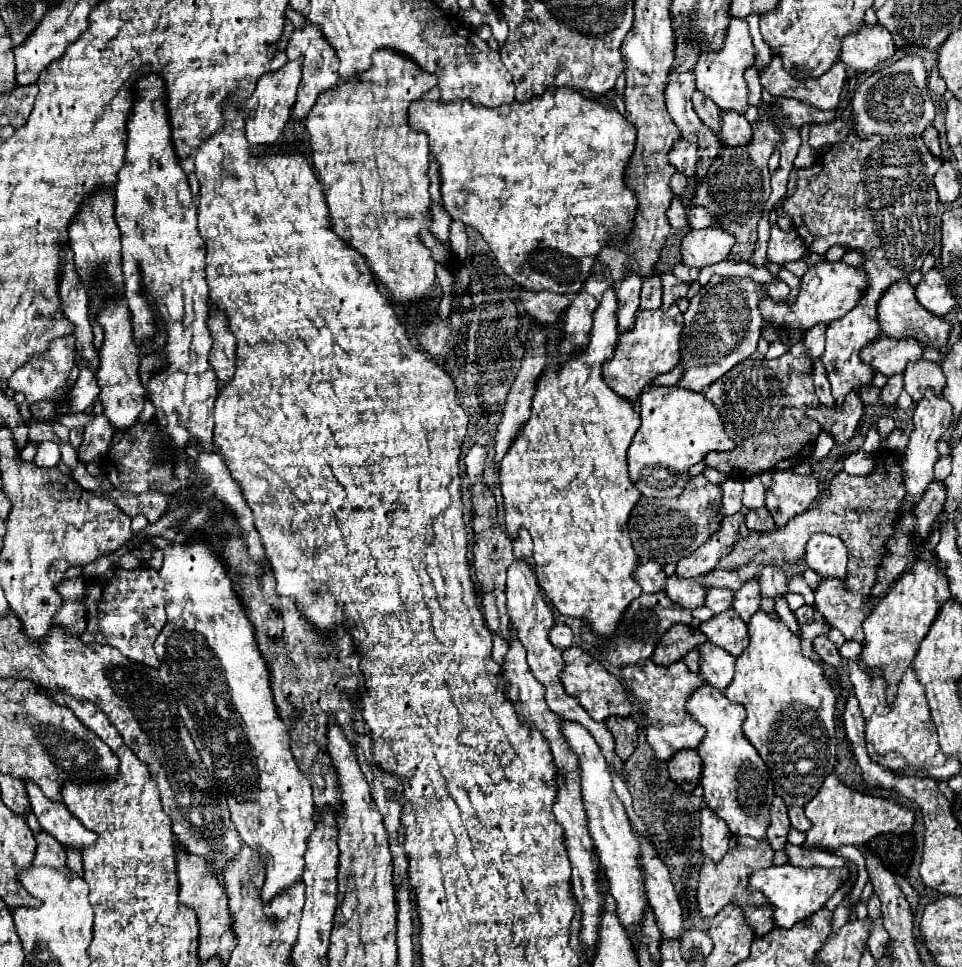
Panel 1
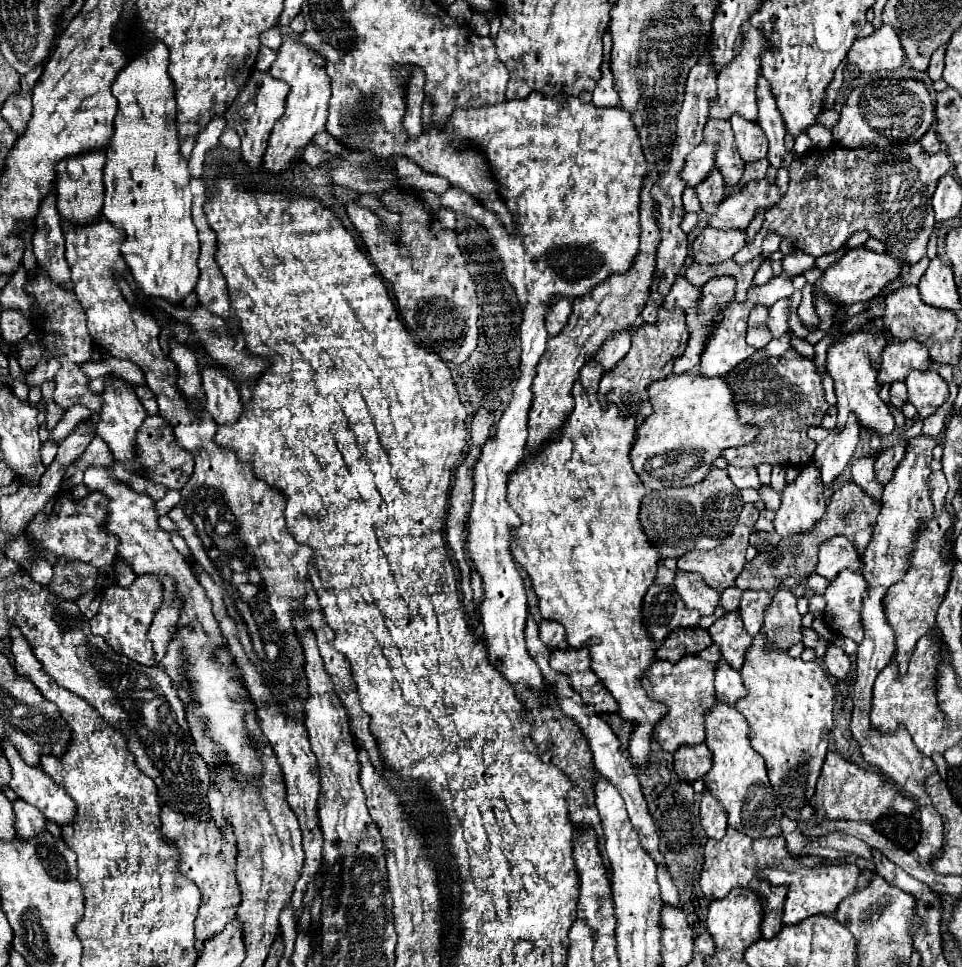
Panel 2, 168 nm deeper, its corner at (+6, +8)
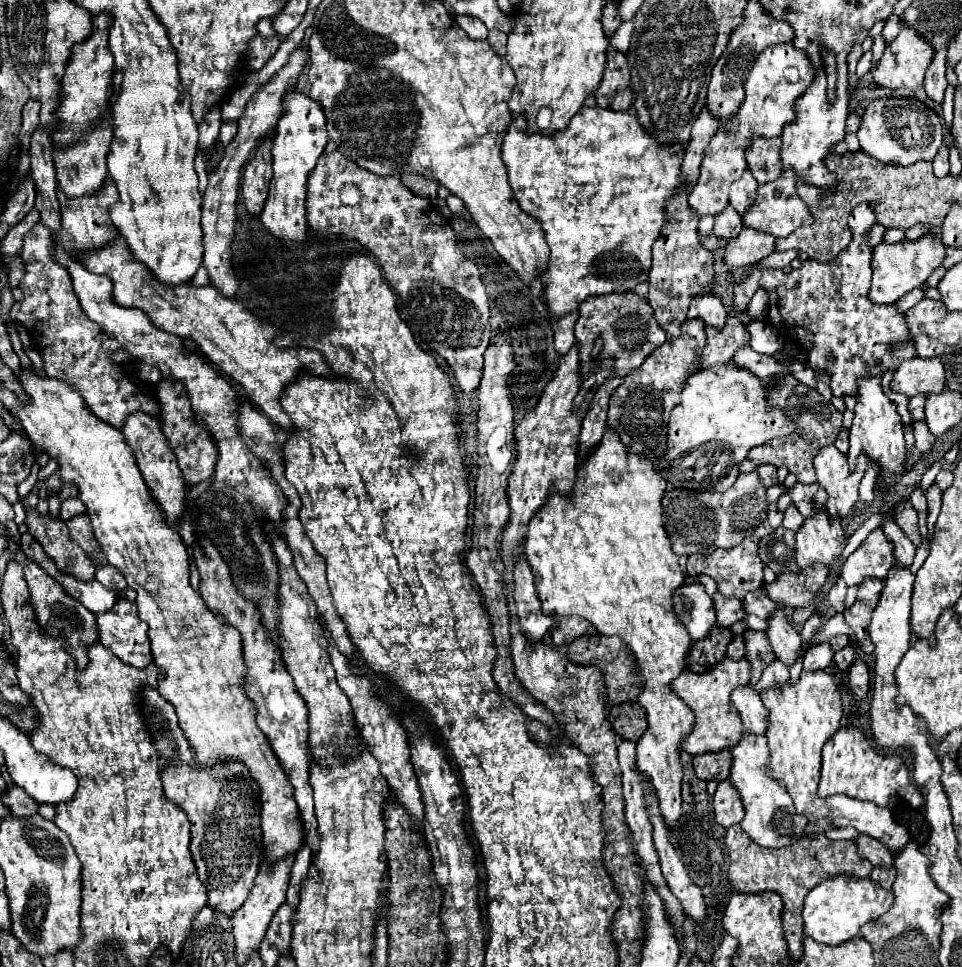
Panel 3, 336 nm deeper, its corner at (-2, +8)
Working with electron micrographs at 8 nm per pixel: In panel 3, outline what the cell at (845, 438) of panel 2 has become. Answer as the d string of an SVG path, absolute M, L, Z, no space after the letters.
M827 445L815 457L817 483L829 493L827 511L831 517L849 517L859 501L859 483L867 469L867 457L861 455L855 471L849 471L847 457L833 445Z

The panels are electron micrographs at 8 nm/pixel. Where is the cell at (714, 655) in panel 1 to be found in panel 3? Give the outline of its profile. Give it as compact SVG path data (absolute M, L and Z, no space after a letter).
M739 687L733 693L733 705L739 709L747 733L765 735L765 729L769 727L769 721L765 717L767 709L763 707L763 701L753 687Z

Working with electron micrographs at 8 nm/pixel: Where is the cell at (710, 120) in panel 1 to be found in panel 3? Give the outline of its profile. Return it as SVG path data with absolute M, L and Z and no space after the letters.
M747 169L743 173L743 177L739 181L735 181L731 185L731 193L729 193L729 201L733 205L733 209L739 213L739 215L745 215L749 211L749 207L753 205L755 197L757 197L757 181L753 179L751 171Z

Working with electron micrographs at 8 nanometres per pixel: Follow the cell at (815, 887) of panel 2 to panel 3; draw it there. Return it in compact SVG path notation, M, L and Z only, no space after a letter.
M837 875L833 879L823 881L815 889L809 891L805 897L803 921L805 921L805 935L813 937L817 943L825 945L841 945L859 935L859 929L887 913L893 905L893 893L879 887L877 883L867 879L849 879L845 875Z

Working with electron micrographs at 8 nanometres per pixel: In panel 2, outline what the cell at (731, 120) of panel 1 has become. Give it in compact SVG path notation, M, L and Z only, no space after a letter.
M733 115L731 125L733 125L739 155L743 161L757 161L767 155L767 137L757 123L745 121L743 117Z

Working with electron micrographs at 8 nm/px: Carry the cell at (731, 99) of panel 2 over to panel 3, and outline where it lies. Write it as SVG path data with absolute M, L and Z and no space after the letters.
M773 45L765 49L753 63L753 69L745 83L747 99L741 105L739 113L733 117L733 121L747 123L753 137L767 137L767 139L781 137L783 127L797 117L795 111L797 97L801 97L801 93L809 89L815 75L817 71L813 69L809 55L793 49L793 45Z

